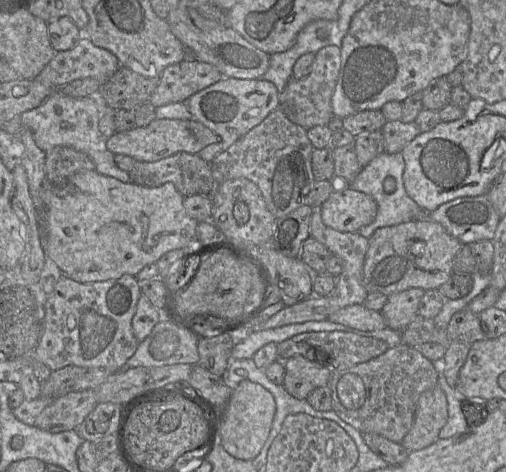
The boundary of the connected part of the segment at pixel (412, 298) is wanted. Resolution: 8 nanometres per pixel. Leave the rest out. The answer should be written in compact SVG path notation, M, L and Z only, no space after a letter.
M410 288L388 296L388 300L380 311L388 328L402 331L418 315L418 308L425 290Z

